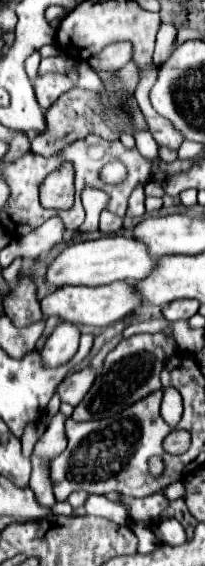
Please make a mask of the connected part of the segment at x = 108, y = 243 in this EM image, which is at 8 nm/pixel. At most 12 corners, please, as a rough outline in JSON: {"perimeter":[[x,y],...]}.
{"perimeter":[[132,237],[68,245],[46,281],[106,285],[150,275],[156,259]]}

